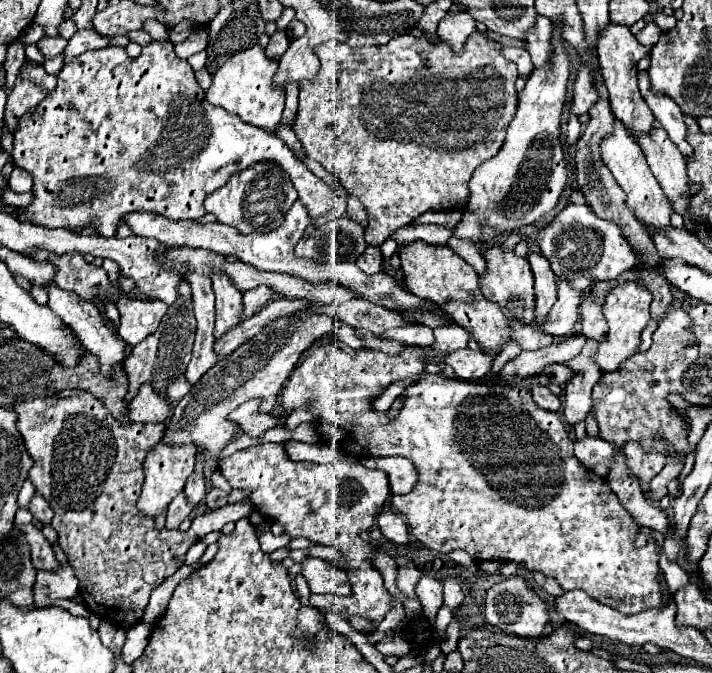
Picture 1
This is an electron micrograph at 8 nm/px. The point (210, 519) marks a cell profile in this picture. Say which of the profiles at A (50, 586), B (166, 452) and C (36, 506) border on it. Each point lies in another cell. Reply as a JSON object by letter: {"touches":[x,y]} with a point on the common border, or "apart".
{"A":{"touches":[75,576]},"B":{"touches":[143,484]},"C":{"touches":[48,504]}}

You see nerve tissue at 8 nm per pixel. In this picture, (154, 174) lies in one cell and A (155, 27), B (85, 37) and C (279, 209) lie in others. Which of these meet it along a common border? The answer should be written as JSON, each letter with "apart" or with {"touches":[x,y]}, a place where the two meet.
{"A":{"touches":[160,40]},"B":{"touches":[87,51]},"C":{"touches":[248,167]}}

